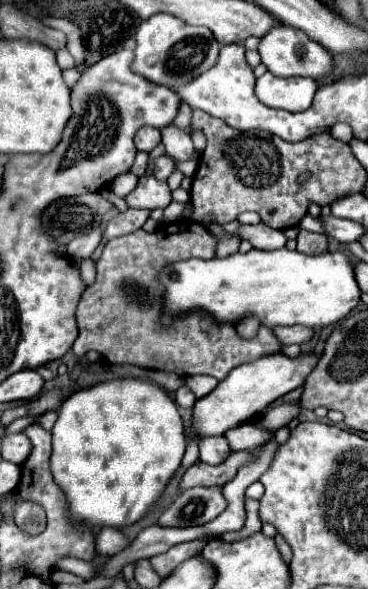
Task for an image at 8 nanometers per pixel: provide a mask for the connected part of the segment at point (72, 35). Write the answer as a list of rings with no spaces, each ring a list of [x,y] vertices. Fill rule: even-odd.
[[[45,17],[41,19],[45,25],[53,27],[53,29],[59,29],[65,33],[67,37],[67,51],[73,55],[73,59],[77,63],[83,63],[85,59],[85,49],[83,49],[83,43],[81,43],[81,33],[79,29],[69,21],[69,19],[63,19],[63,17]]]

